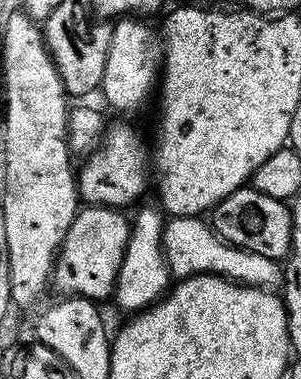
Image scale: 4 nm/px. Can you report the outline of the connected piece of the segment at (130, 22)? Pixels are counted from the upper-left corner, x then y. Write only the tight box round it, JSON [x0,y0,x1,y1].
[102,17,158,111]

